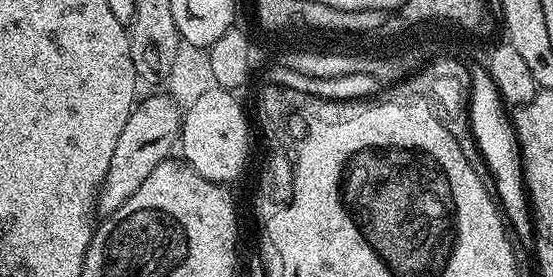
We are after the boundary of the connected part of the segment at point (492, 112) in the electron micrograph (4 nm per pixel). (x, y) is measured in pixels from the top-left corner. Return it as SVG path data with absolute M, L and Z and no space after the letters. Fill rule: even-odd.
M477 64L477 67L473 66L470 69L470 101L467 107L477 148L483 154L496 182L495 196L504 219L519 244L521 242L532 245L535 240L535 225L532 221L528 193L525 190L520 144L517 141L516 129L512 125L512 119L506 112L508 109L484 65Z

